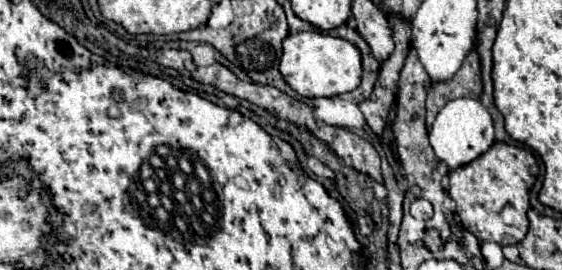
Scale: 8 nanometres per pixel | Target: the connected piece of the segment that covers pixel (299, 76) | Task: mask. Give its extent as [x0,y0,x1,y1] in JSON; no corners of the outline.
[279,32,361,98]

